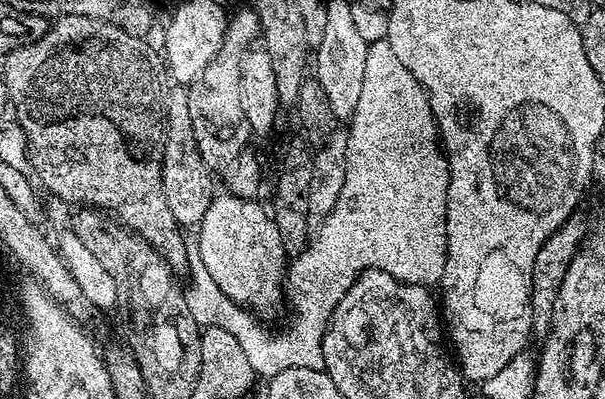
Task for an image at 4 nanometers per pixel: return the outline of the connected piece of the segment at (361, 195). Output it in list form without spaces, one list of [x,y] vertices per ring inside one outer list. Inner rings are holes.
[[[390,42],[370,43],[365,56],[365,80],[361,84],[361,97],[357,108],[349,119],[347,163],[345,182],[337,196],[336,206],[326,219],[318,223],[306,250],[290,263],[285,279],[289,302],[295,305],[295,323],[283,335],[266,330],[255,322],[256,315],[246,306],[239,306],[209,276],[209,268],[195,260],[190,263],[191,283],[186,283],[185,293],[189,312],[200,327],[220,326],[237,338],[237,343],[260,379],[270,380],[285,368],[316,368],[323,365],[323,334],[327,322],[333,316],[341,296],[349,292],[355,279],[364,270],[384,270],[398,282],[418,286],[438,283],[447,263],[447,189],[451,173],[447,167],[447,156],[439,141],[439,127],[435,124],[431,99],[426,90],[397,56],[393,56]]]

